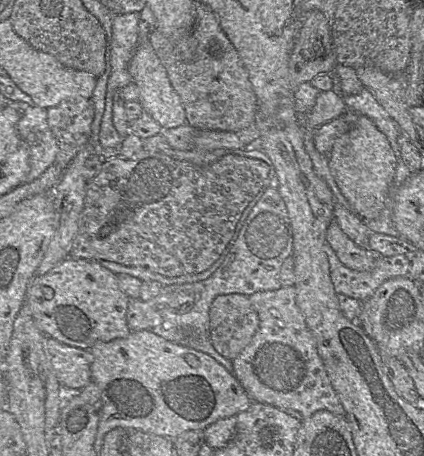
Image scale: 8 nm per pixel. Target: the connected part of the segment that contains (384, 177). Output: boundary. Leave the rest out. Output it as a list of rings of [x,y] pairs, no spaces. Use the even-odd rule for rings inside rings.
[[[358,114],[354,125],[341,135],[329,154],[329,169],[351,210],[363,221],[375,219],[387,206],[397,158],[387,137],[367,116]]]

